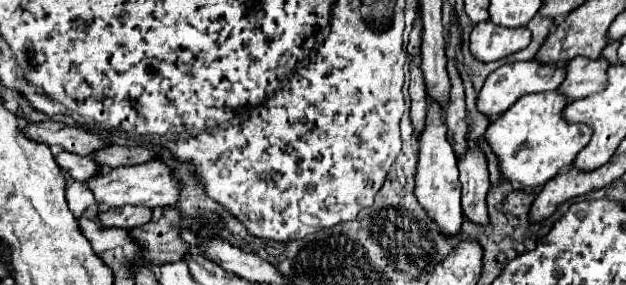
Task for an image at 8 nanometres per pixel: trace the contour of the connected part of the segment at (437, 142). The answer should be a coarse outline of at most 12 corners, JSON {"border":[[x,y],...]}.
{"border":[[437,103],[419,137],[415,195],[441,235],[463,225],[457,157]]}

